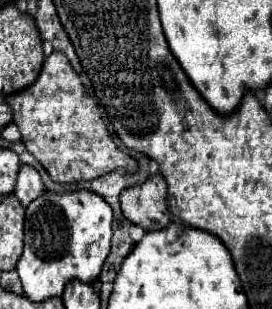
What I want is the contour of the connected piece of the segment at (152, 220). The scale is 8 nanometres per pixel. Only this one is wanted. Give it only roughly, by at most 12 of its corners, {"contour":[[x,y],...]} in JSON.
{"contour":[[162,174],[122,190],[126,218],[144,230],[172,220]]}

